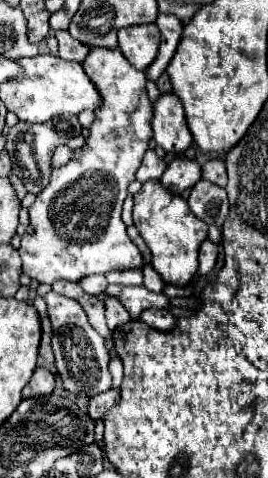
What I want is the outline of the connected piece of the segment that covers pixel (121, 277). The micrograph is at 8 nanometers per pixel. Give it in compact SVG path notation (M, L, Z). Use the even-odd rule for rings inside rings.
M131 269L131 271L115 271L107 275L109 283L117 285L143 285L143 273L141 269Z

